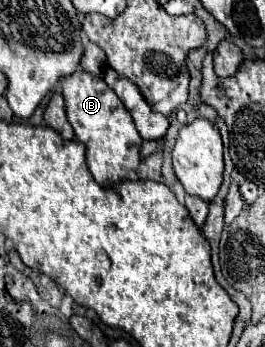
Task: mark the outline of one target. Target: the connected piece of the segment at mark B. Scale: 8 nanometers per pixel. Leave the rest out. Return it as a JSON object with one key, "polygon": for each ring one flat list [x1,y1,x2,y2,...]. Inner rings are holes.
{"polygon":[[76,69,72,75,64,75,60,79,60,87,66,101,68,121,74,127,76,139,86,145,86,163,94,179,98,183,118,183,134,175,140,165,142,137,138,135,130,113,126,107,122,107,122,101,116,97,116,93,106,87,102,77,84,69]]}

